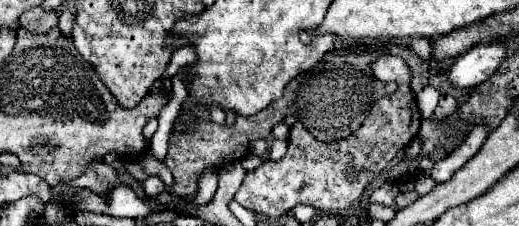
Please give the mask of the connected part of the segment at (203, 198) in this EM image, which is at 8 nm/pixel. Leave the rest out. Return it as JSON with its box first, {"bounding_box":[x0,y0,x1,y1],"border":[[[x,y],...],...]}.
{"bounding_box":[194,170,218,206],"border":[[[206,170],[206,172],[200,174],[198,180],[200,180],[200,182],[198,182],[198,192],[196,192],[194,204],[200,206],[200,204],[206,204],[206,202],[212,200],[212,196],[214,196],[214,192],[216,192],[216,184],[218,184],[218,172]]]}

